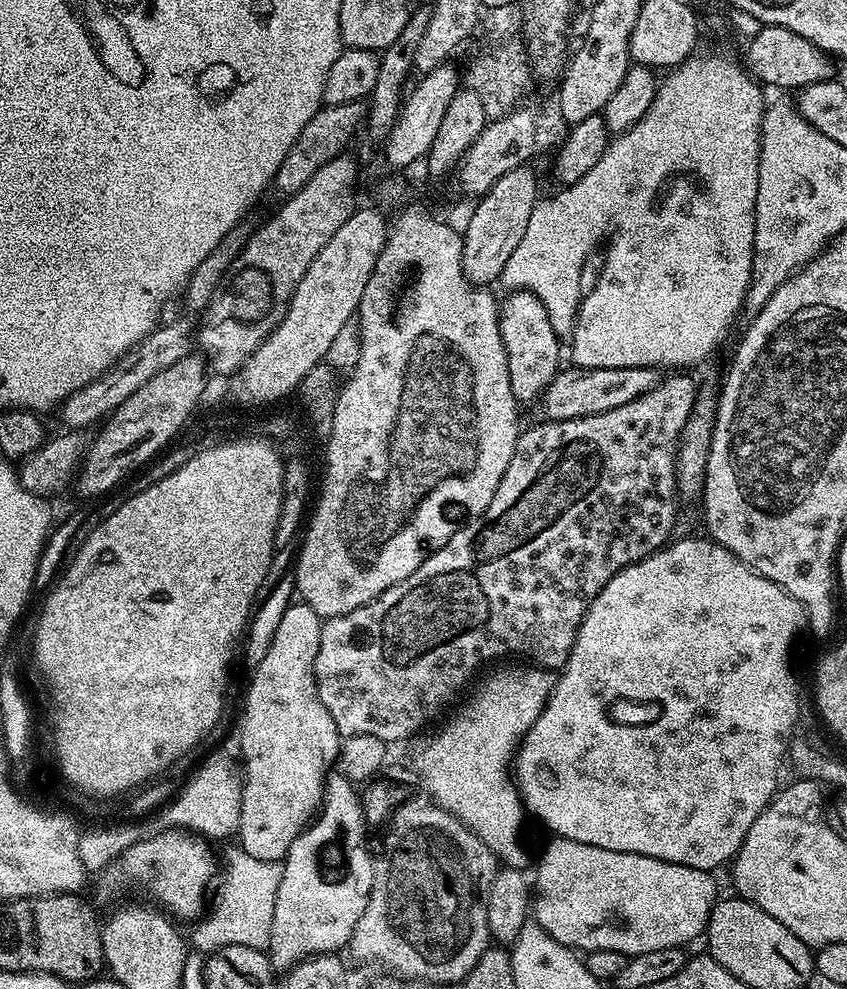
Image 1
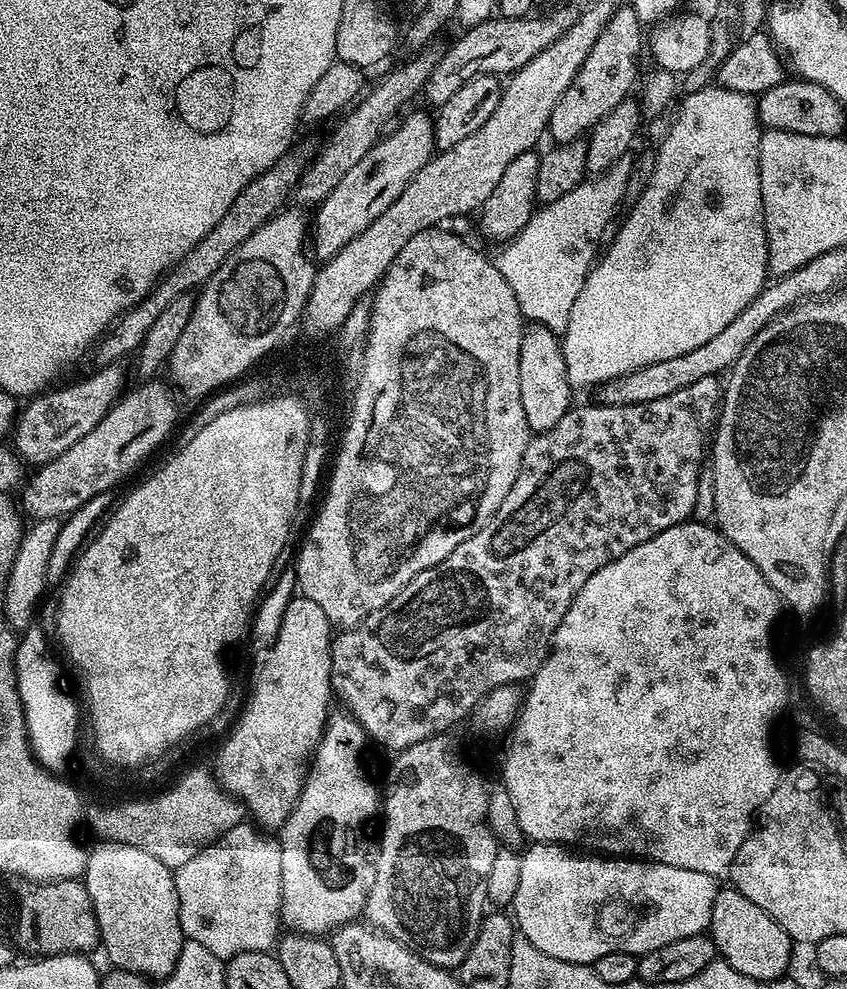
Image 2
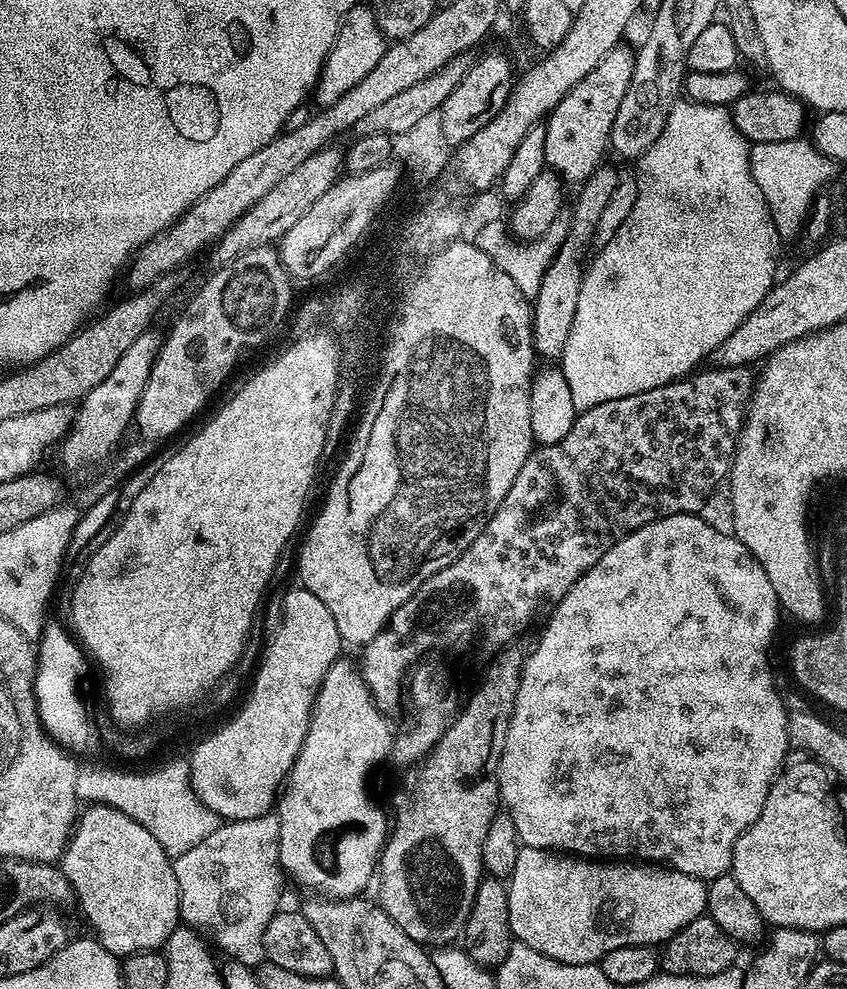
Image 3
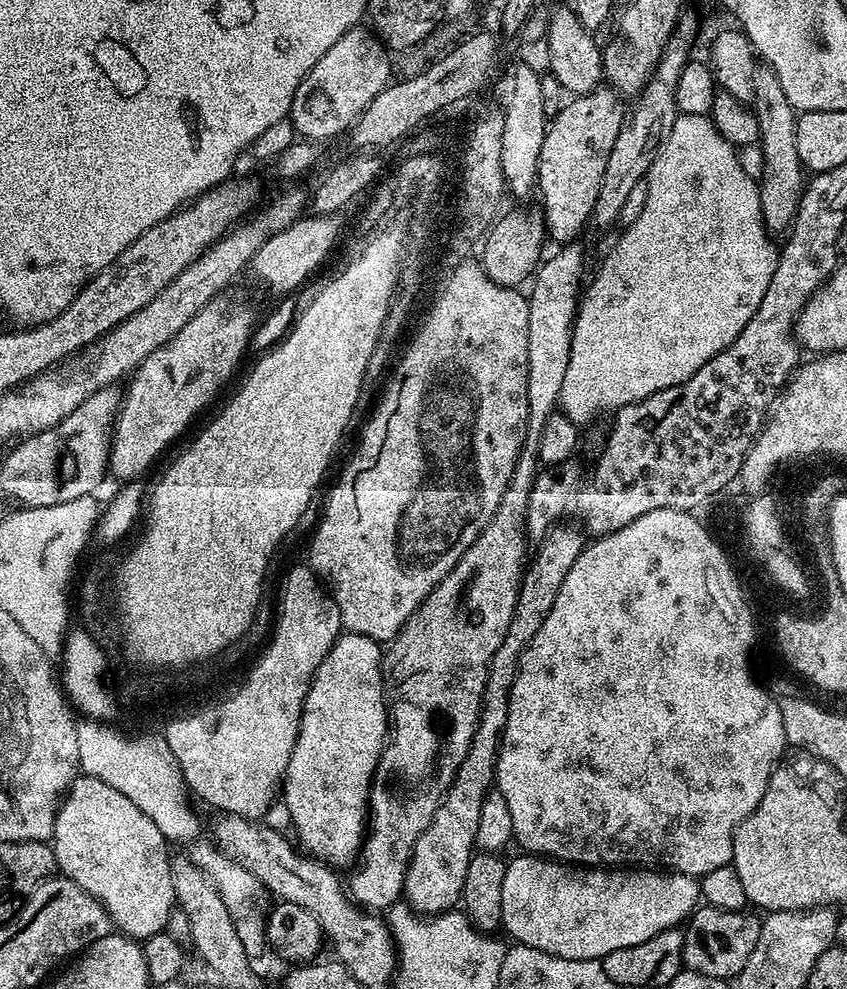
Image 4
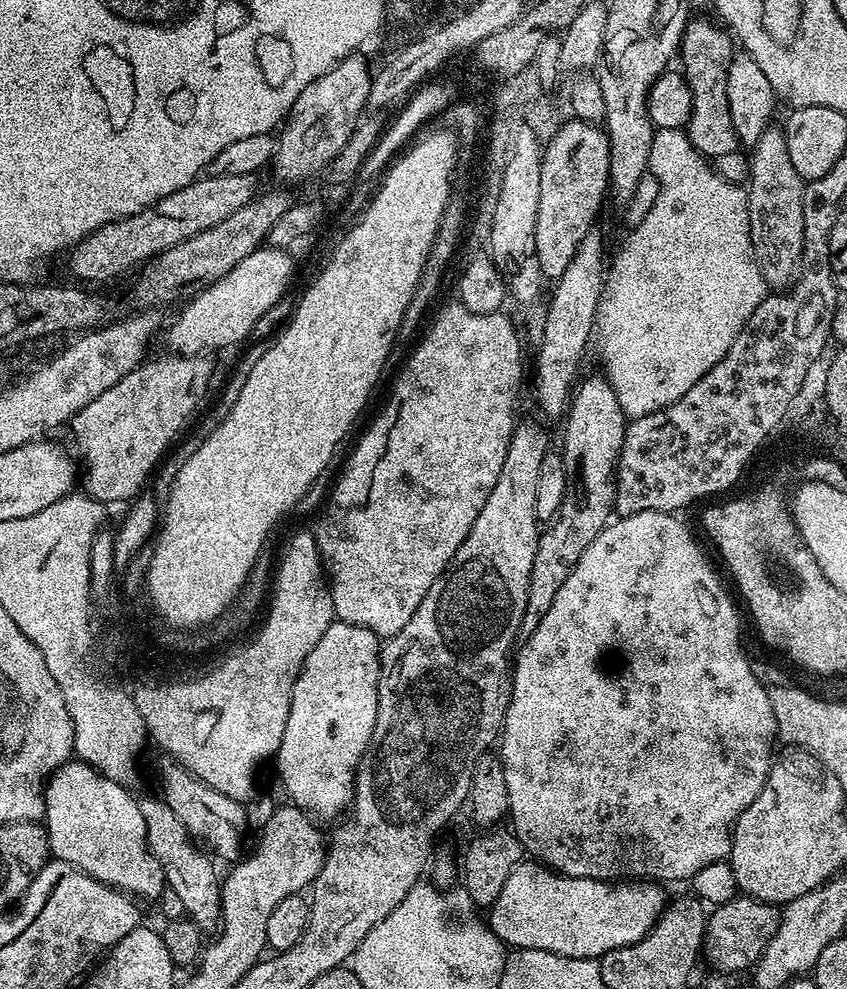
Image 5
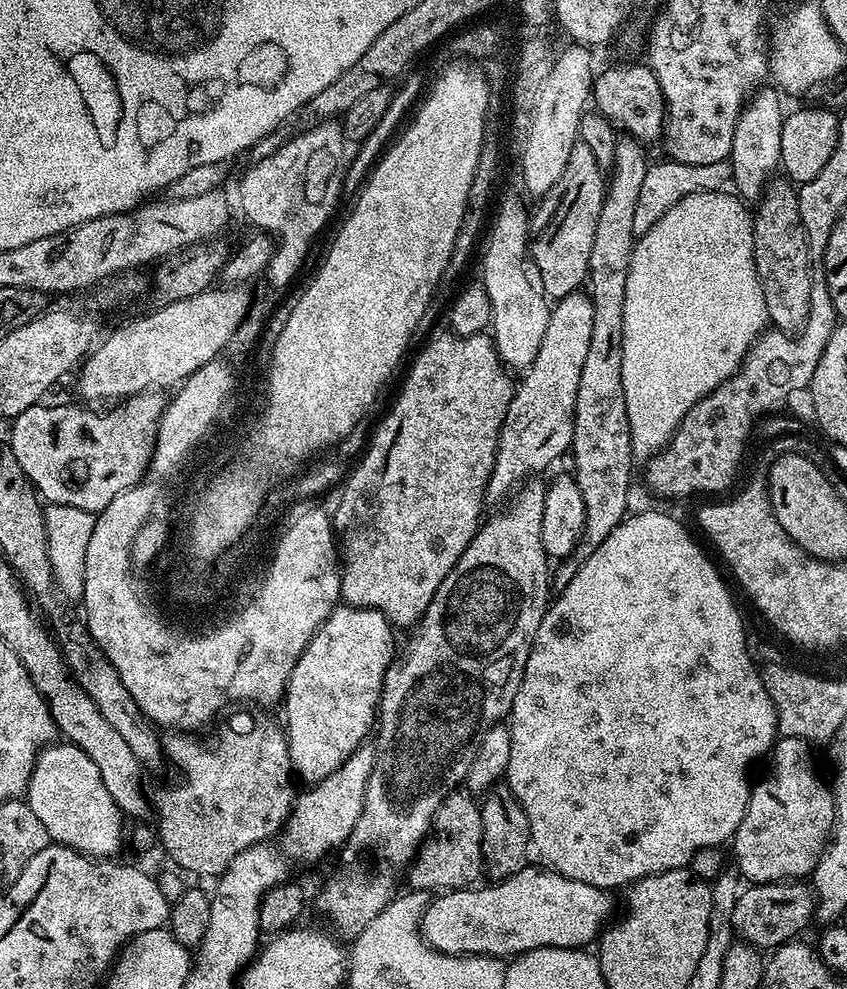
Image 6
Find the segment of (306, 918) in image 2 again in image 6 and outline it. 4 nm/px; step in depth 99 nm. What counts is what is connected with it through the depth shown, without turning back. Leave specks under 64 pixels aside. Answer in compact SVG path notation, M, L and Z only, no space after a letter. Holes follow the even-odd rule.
M338 606L326 618L326 622L312 635L304 653L298 658L288 679L288 687L282 697L282 709L288 715L286 735L288 753L293 773L307 782L324 780L354 749L369 739L378 720L380 695L384 689L384 675L394 659L392 652L394 625L373 608L350 608Z

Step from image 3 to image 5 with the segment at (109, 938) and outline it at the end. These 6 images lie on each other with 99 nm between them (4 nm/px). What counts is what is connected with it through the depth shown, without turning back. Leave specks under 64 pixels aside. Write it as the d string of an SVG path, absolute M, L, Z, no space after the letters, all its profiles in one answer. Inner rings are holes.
M73 758L48 777L44 785L44 819L48 830L51 855L73 864L77 870L93 876L95 880L119 888L123 892L159 898L166 881L164 867L154 858L146 838L146 818L142 818L140 800L128 793L129 789L97 772L90 765Z

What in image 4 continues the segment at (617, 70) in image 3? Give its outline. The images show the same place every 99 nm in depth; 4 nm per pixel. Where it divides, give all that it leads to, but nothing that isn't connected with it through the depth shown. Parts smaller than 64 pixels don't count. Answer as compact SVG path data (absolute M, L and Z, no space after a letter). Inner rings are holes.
M601 86L588 92L585 96L573 96L569 104L565 104L557 116L547 121L542 150L538 154L538 170L536 183L538 196L544 203L542 215L544 226L549 237L563 246L577 239L583 224L589 223L594 202L598 202L598 186L602 186L602 174L606 174L606 162L610 158L610 150L614 150L614 138L618 138L620 125L626 119L625 109L620 109L621 97L607 86Z

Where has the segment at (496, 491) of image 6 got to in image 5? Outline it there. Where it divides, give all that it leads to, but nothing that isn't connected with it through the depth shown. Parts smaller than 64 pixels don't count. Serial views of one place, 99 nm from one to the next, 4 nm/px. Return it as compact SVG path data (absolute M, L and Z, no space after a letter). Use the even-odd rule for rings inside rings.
M593 226L578 246L570 266L566 266L559 280L555 281L553 288L556 289L552 292L548 314L542 318L544 335L536 354L536 404L548 416L563 417L568 411L574 385L581 375L580 363L584 360L584 351L590 348L594 336L596 311L604 292L605 279L604 236L599 227Z

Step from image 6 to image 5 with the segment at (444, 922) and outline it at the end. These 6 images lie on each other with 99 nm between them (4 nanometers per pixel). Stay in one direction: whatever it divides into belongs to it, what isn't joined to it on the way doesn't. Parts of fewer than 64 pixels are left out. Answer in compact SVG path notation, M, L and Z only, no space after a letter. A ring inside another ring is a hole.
M522 862L506 878L502 894L486 912L486 923L496 937L509 949L550 950L550 954L562 954L566 958L594 960L610 950L630 946L651 930L664 913L666 899L659 883L647 878L628 878L623 882L595 880L566 876L539 862Z

